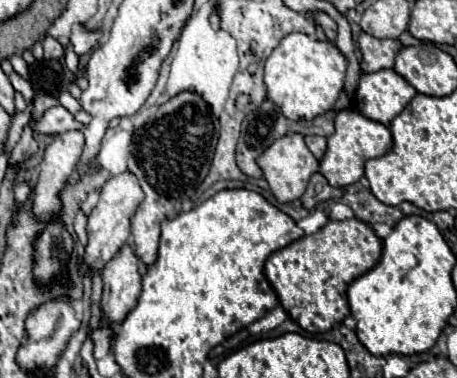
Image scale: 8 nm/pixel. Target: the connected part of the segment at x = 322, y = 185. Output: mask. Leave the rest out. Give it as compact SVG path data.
M316 172L312 178L310 178L310 184L308 184L308 188L306 188L306 192L304 192L304 196L300 198L302 200L302 206L304 208L308 208L308 210L312 210L312 208L316 208L320 202L326 202L326 200L336 200L336 198L342 198L342 188L334 188L334 186L330 186L328 184L328 180L320 174L320 172Z

